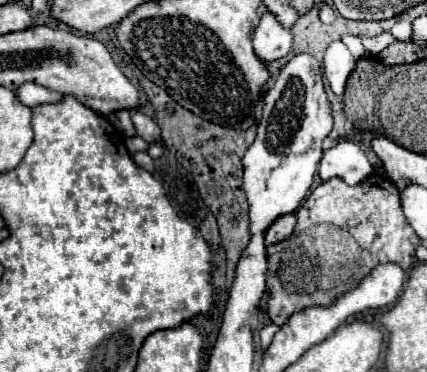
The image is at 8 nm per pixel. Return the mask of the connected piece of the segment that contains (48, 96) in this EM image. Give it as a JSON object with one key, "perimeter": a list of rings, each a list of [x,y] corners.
{"perimeter":[[[23,83],[17,89],[17,95],[21,99],[21,103],[29,105],[29,107],[37,107],[37,105],[45,105],[45,103],[61,103],[63,95],[57,91],[51,91],[47,87],[35,85],[35,83]]]}

